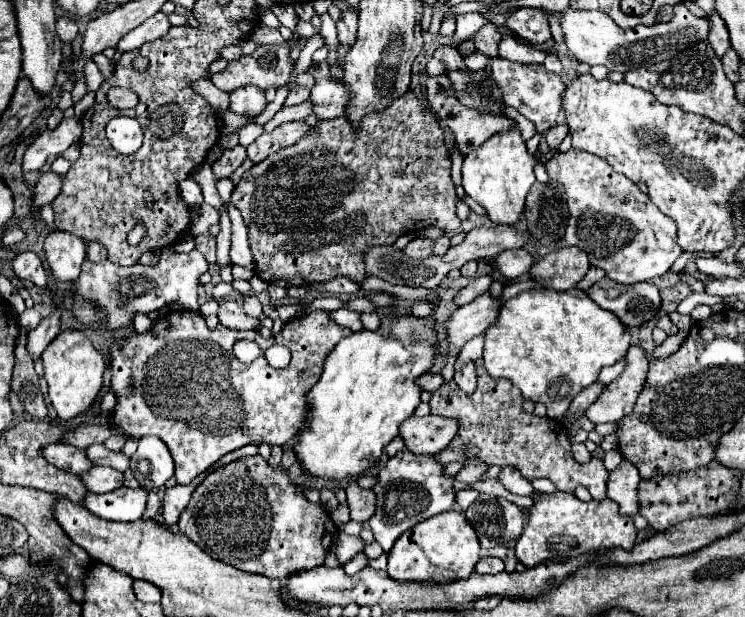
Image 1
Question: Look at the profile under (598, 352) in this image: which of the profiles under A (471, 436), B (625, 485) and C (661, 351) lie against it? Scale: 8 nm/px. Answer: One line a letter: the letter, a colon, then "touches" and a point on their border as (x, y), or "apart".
A: touches (502, 378)
B: apart
C: apart

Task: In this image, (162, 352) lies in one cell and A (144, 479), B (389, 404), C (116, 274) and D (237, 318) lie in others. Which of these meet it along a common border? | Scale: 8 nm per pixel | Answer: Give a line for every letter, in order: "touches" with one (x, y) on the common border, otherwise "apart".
A: touches (166, 447)
B: touches (318, 381)
C: touches (191, 309)
D: touches (236, 328)

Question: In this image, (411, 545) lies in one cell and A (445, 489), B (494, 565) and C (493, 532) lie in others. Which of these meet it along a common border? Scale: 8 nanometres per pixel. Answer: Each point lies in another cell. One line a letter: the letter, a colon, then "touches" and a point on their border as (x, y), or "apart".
A: touches (419, 523)
B: touches (476, 563)
C: touches (474, 531)

